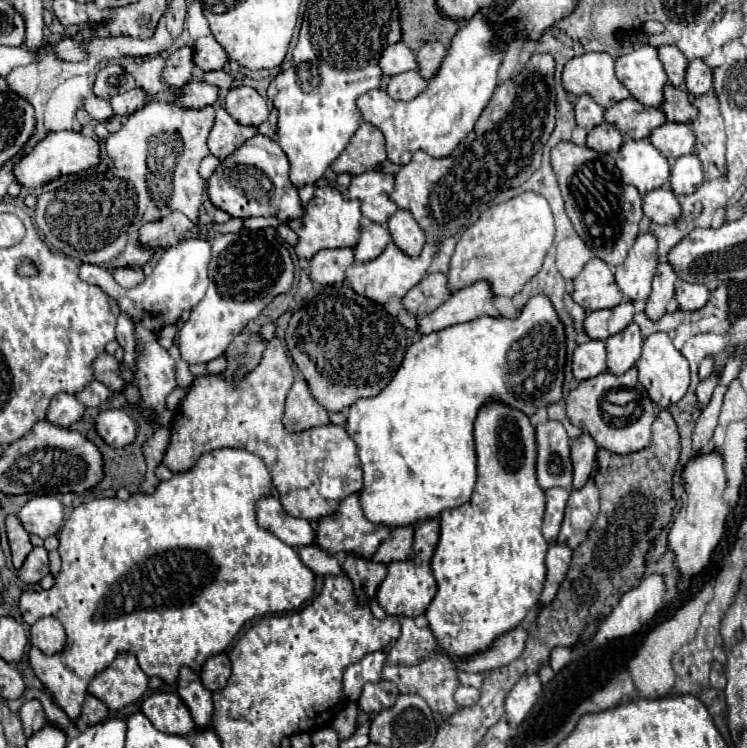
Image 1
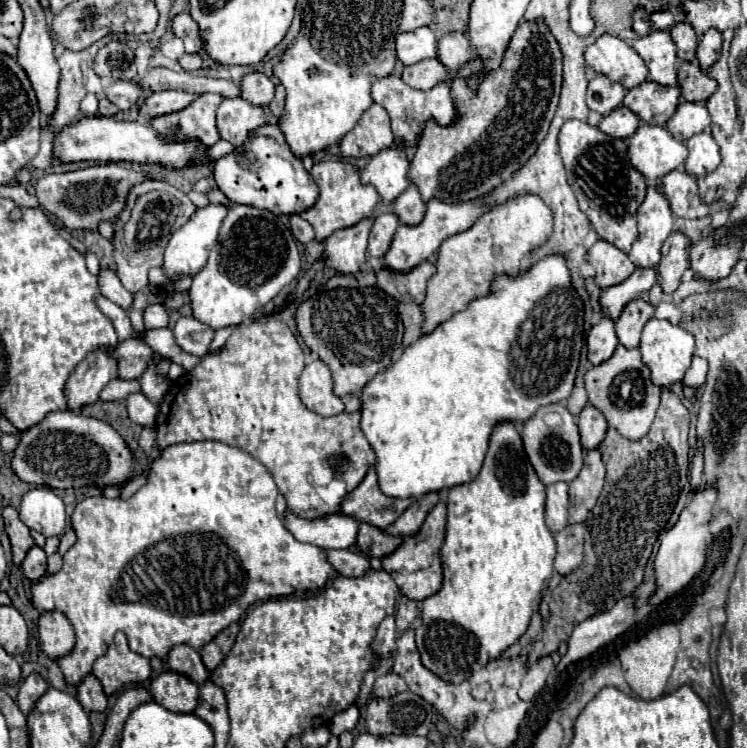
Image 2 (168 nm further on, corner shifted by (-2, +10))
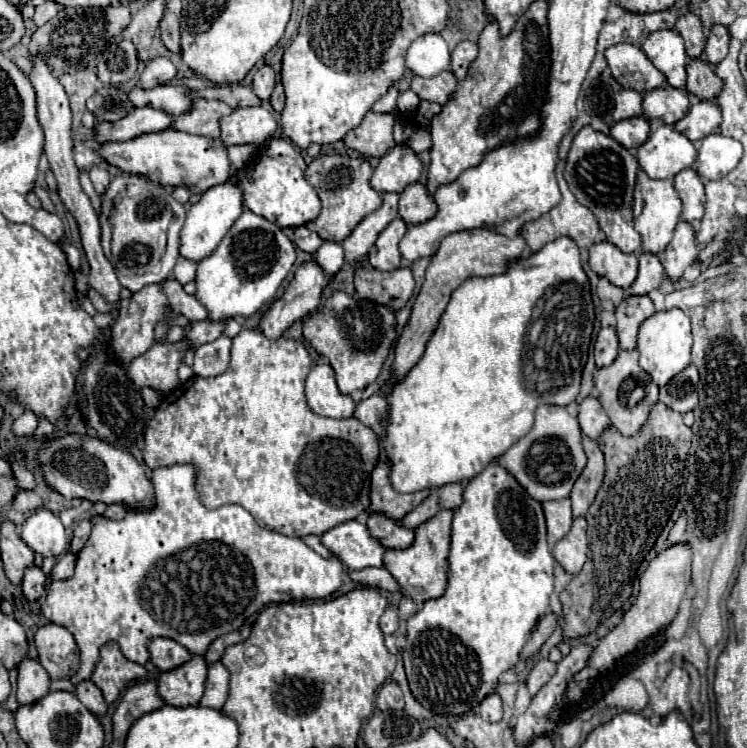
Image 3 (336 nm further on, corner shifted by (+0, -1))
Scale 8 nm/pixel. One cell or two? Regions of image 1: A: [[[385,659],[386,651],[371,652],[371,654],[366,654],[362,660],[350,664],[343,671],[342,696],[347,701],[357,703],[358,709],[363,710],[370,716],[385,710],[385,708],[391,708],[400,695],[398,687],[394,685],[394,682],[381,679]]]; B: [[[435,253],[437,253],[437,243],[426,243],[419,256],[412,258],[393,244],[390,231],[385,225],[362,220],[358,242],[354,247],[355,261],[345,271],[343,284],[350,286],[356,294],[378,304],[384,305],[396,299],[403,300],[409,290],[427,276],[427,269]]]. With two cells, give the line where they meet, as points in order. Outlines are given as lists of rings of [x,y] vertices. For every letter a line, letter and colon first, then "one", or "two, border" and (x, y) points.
A: two, border (381, 679), (367, 682), (361, 688), (357, 702)
B: two, border (391, 241), (372, 259), (355, 261)

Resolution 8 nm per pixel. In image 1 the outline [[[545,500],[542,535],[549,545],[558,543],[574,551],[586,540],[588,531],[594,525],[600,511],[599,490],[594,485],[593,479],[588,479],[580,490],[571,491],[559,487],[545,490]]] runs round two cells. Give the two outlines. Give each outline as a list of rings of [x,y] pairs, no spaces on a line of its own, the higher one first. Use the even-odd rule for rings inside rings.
[[[591,478],[580,490],[571,491],[556,543],[568,546],[574,551],[586,540],[599,511],[599,490]]]
[[[555,487],[545,490],[545,514],[542,524],[542,535],[552,545],[556,543],[558,533],[565,515],[566,503],[571,490]]]

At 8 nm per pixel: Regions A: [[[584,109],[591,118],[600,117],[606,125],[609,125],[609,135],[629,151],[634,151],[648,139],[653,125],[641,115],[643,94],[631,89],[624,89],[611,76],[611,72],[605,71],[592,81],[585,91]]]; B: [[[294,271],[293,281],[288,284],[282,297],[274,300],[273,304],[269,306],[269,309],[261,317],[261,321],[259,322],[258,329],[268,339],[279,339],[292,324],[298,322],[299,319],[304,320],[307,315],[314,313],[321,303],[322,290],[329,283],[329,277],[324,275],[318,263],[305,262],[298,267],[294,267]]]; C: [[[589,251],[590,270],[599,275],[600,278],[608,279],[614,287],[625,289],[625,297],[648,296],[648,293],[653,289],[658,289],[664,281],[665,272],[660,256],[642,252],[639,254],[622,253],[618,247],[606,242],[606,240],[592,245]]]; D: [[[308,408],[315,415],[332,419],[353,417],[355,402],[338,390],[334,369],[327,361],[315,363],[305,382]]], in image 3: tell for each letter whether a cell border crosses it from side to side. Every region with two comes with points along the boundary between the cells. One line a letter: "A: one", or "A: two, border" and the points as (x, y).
A: two, border (640, 114), (624, 118), (609, 126)
B: one
C: two, border (637, 254), (638, 267), (636, 276), (625, 289)
D: one

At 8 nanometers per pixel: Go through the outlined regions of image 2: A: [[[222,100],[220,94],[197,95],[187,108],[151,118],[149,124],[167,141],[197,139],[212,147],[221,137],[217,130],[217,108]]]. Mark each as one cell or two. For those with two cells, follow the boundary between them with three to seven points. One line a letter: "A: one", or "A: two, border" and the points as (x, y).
A: one

